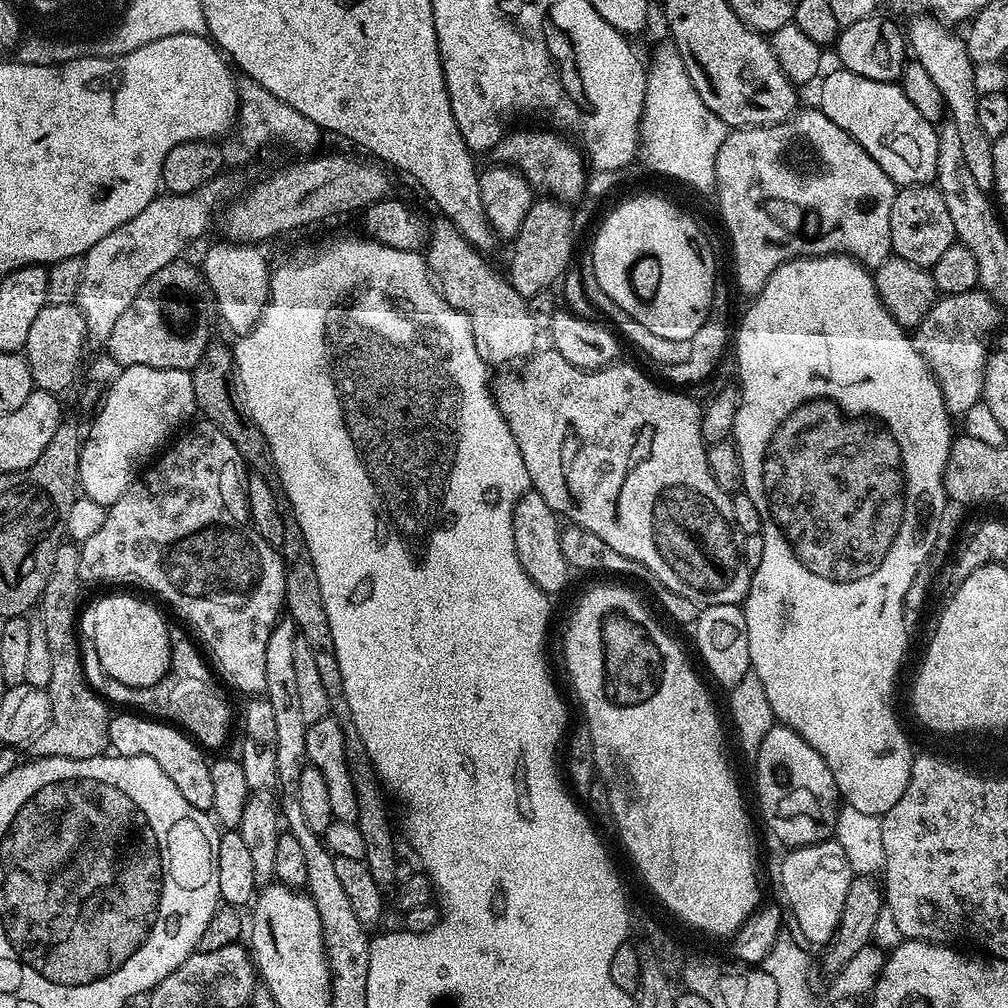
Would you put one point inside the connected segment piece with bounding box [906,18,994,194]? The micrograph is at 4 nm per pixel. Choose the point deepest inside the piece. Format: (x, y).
(944, 56)

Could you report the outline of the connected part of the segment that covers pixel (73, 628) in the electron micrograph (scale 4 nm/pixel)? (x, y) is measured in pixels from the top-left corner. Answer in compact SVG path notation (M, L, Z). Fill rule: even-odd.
M60 572L60 576L56 576L56 580L50 581L52 581L52 588L46 586L46 590L40 595L38 605L38 618L46 630L46 642L50 646L50 658L54 662L54 670L50 674L50 683L46 689L50 702L50 718L47 728L31 742L31 755L36 758L57 756L75 760L103 756L110 748L108 743L110 708L103 696L97 696L96 691L89 685L84 688L86 684L80 684L80 674L84 671L84 667L80 665L81 637L76 636L78 620L72 616L72 588L76 588L76 580L72 580L72 572Z

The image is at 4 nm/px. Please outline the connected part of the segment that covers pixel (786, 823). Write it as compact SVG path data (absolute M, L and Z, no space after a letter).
M777 723L762 738L760 748L754 754L756 760L756 796L760 799L760 812L768 823L768 828L789 849L801 848L807 844L817 844L823 840L833 839L836 830L836 813L842 807L840 791L836 789L834 774L822 762L818 750L799 736L793 728Z

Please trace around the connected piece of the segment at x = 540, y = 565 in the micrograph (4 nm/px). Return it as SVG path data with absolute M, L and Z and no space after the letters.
M535 490L527 492L516 503L514 510L514 550L518 554L518 562L522 562L522 570L526 570L529 578L538 585L543 592L555 594L568 584L570 569L566 558L562 558L561 521L556 512Z

